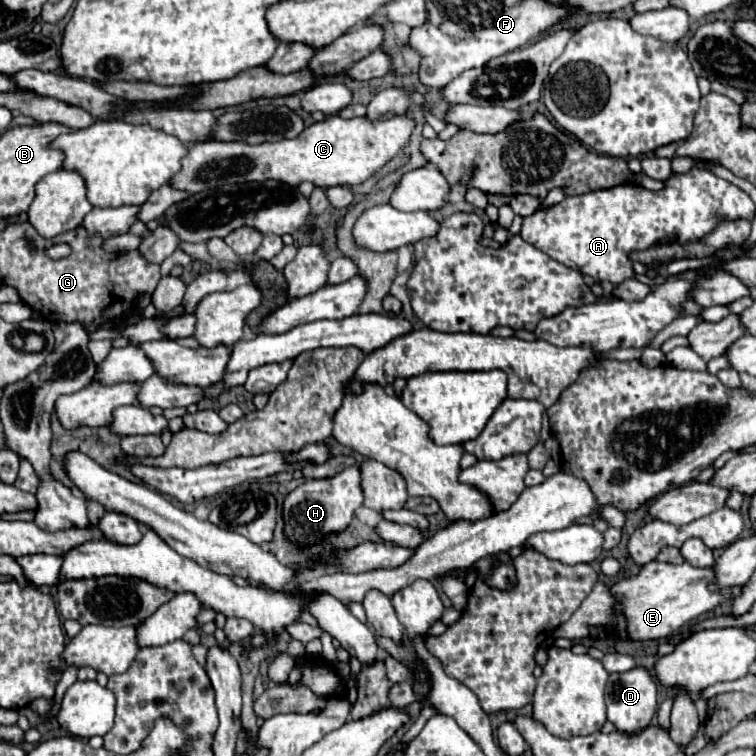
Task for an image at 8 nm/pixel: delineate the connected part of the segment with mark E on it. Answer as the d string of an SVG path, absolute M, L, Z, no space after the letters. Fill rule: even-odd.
M654 560L642 566L638 576L616 582L612 592L622 598L620 610L628 614L628 634L632 634L632 640L656 640L676 636L684 626L690 626L692 620L718 608L726 600L738 598L744 590L742 586L722 586L718 590L710 590L716 582L716 570L712 566L698 568L688 562L674 566Z

